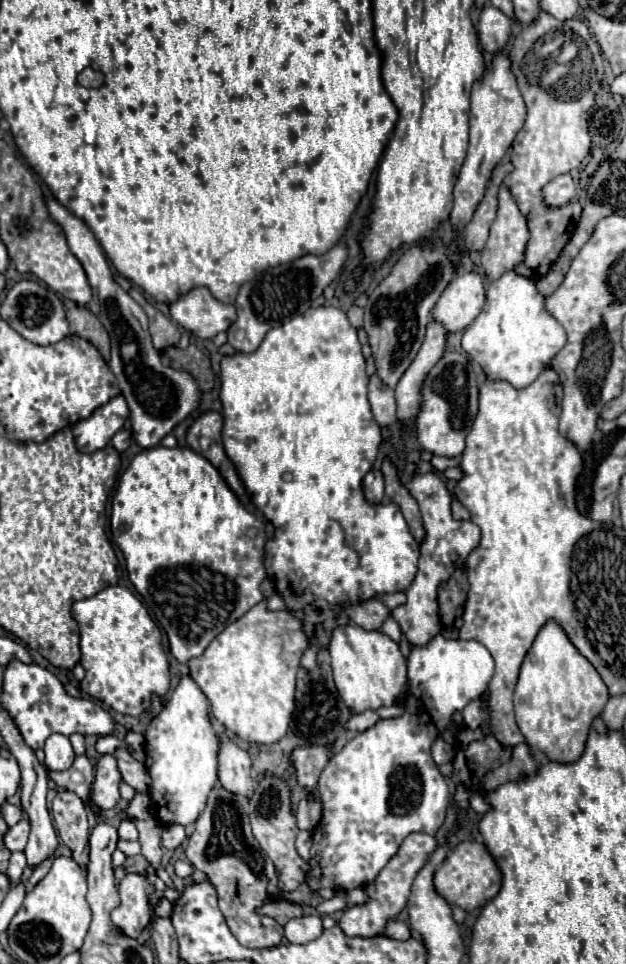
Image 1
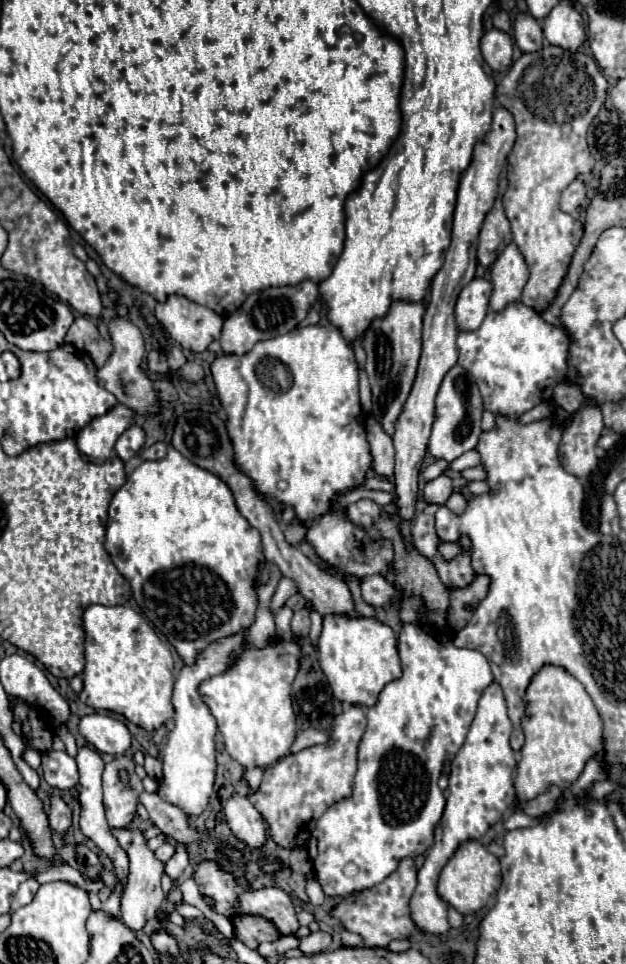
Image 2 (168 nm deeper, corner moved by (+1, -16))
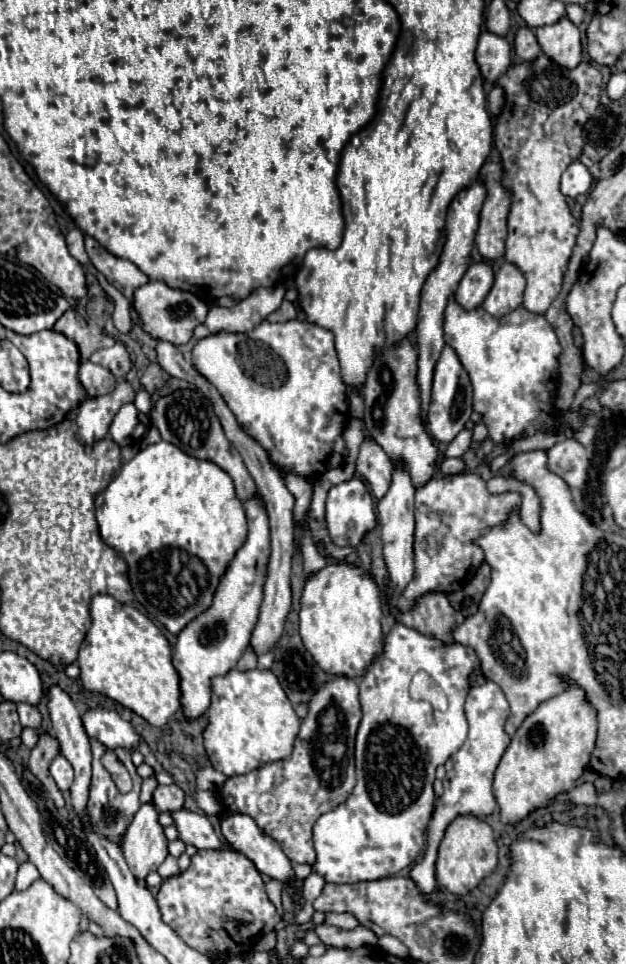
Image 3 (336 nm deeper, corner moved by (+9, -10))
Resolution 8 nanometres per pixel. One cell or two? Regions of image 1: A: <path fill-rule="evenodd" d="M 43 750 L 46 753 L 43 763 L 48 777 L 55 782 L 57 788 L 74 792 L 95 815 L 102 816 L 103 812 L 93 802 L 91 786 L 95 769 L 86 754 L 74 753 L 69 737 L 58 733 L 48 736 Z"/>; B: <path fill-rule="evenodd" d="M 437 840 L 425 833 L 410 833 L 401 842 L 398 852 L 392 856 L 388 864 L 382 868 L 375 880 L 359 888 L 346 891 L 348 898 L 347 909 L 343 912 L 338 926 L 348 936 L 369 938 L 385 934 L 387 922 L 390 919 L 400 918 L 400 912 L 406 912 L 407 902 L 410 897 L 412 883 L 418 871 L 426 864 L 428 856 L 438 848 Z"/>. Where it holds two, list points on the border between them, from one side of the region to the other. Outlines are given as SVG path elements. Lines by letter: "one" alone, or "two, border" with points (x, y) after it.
A: two, border (77, 755), (70, 767), (63, 770), (47, 770)
B: two, border (360, 887), (364, 890), (367, 898), (361, 903), (347, 907)

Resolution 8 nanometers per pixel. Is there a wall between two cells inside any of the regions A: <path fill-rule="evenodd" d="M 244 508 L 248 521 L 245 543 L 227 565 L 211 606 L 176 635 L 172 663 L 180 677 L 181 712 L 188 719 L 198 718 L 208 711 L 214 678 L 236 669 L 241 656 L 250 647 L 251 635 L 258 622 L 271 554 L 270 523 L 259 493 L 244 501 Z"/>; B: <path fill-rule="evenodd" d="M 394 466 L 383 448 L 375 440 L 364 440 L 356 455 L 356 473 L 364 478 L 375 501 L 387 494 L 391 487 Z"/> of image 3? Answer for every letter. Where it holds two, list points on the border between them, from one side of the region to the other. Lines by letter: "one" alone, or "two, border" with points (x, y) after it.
A: one
B: one

